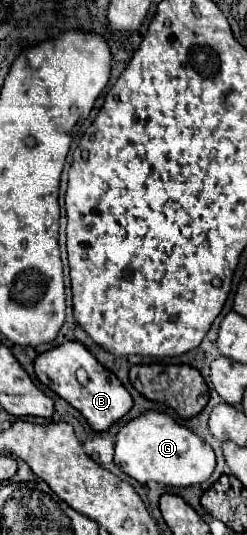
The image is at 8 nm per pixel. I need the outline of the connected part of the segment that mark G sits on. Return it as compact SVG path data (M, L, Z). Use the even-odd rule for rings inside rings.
M147 412L127 422L115 440L115 464L121 472L141 484L157 482L163 486L183 488L205 482L215 470L215 454L189 428L177 424L171 416L161 412Z

